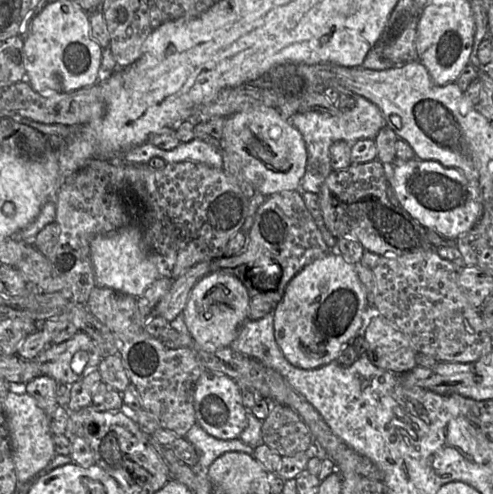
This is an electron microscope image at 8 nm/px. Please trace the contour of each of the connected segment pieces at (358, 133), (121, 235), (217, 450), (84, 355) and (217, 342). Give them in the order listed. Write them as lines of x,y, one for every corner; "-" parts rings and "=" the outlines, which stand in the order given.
331,84
330,87
335,88
340,94
351,96
355,100
355,107
340,115
319,111
296,112
289,120
301,133
307,149
306,171
299,182
299,188
316,194
320,192
322,184
332,171
330,147
334,142
343,140
355,143
361,139
375,139
379,130
386,125
380,109
375,104
340,84
=
125,226
110,234
95,236
90,244
96,287
140,297
160,275
154,262
142,249
141,231
136,226
=
197,423
185,435
185,438
195,447
199,461
196,471
206,472
208,467
222,454
241,452
253,457
254,447
240,440
220,440
210,436
=
78,332
65,342
50,344
33,361
42,375
53,378
59,385
72,385
98,370
101,359
94,341
=
210,272
193,287
182,312
187,330
194,342
207,352
228,347
240,327
247,321
251,298
244,284
233,274

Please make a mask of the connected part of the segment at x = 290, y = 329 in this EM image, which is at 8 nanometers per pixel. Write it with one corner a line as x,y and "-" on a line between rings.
331,251
306,265
286,286
283,298
273,308
275,341
290,364
316,369
334,362
343,347
363,332
369,313
376,314
368,306
355,265

